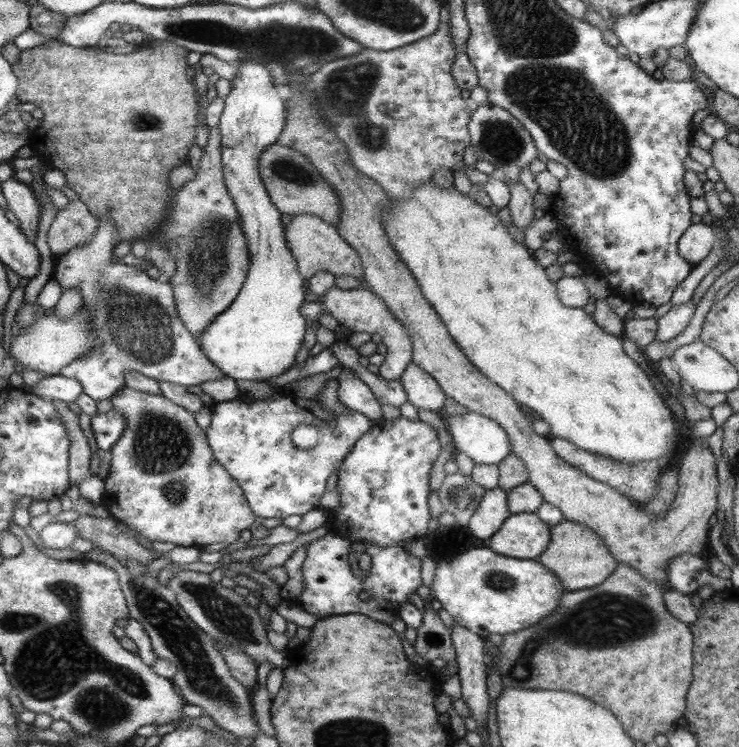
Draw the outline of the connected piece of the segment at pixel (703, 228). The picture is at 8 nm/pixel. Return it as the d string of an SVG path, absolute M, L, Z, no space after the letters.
M693 223L681 234L679 253L691 263L691 266L695 266L709 254L709 250L714 247L715 239L716 231L712 224Z

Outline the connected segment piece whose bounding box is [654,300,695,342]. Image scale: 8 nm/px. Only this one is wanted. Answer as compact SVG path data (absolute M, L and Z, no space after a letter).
M691 300L686 304L672 305L672 307L656 320L655 342L669 342L673 340L677 334L681 334L683 329L689 323L695 304Z

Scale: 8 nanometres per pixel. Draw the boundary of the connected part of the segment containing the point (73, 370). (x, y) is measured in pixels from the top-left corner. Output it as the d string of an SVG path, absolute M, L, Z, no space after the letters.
M103 217L98 220L93 238L83 241L81 245L59 255L57 263L51 272L51 279L57 281L62 289L75 288L81 295L82 306L87 310L87 324L93 328L97 349L87 351L85 355L73 359L69 365L61 369L60 375L77 379L83 387L83 393L95 401L107 400L117 390L124 386L125 372L137 372L154 381L169 382L182 387L198 385L209 380L221 379L223 375L213 365L200 345L193 338L191 332L181 322L176 310L176 299L172 294L172 287L164 279L151 279L143 270L135 265L120 264L113 255L113 248L118 243L115 225Z

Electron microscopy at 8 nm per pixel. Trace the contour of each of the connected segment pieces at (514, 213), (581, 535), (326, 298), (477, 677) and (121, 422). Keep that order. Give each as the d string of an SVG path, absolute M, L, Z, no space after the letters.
M501 178L501 180L509 189L510 199L507 208L512 225L523 231L527 228L527 222L533 218L533 194L528 192L519 179L515 182L511 182L507 178Z
M562 521L551 528L548 548L535 561L553 572L561 582L561 588L567 592L600 585L619 565L609 554L608 547L588 527L570 521Z
M333 285L328 292L322 295L320 300L326 312L331 314L337 321L337 324L350 330L350 332L367 332L371 334L379 334L381 343L386 346L383 362L378 366L379 378L383 380L397 380L403 369L411 363L411 340L407 336L407 330L399 320L395 320L395 316L389 312L384 306L383 300L372 294L365 287L357 287L354 290L340 290Z
M453 622L452 626L450 640L455 649L455 662L458 666L456 674L459 678L460 697L469 707L471 718L487 730L485 718L492 707L489 706L486 666L483 663L485 642L457 622Z
M115 409L105 413L96 413L90 418L90 428L99 452L107 451L115 445L125 430L125 419Z

